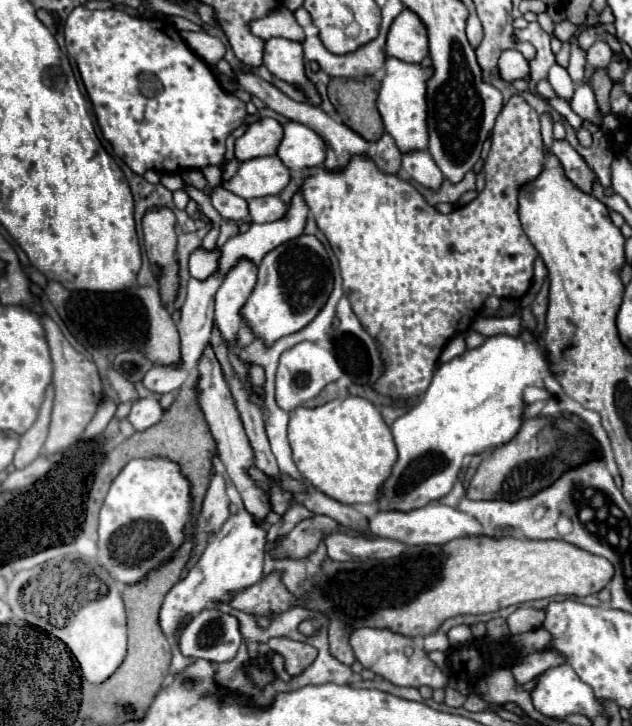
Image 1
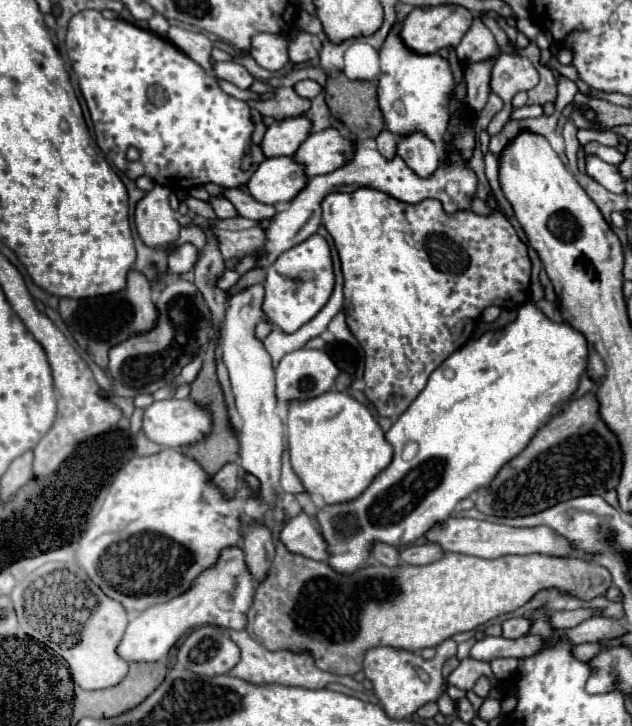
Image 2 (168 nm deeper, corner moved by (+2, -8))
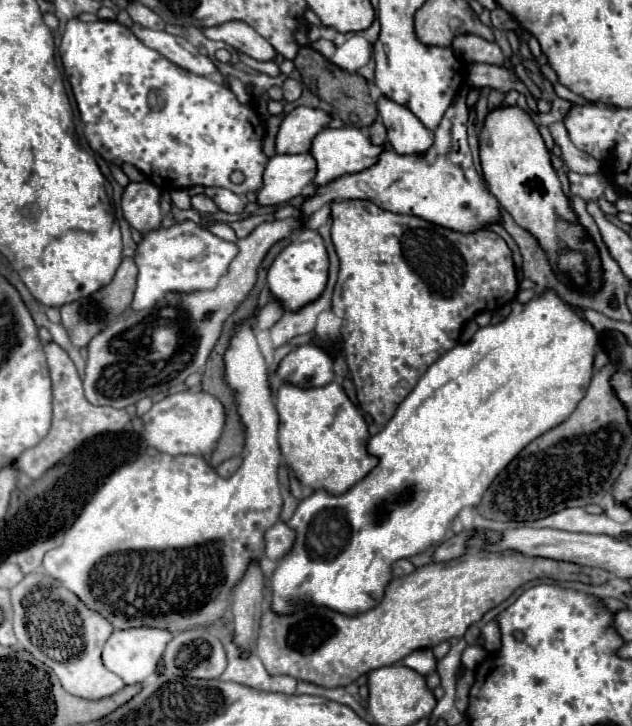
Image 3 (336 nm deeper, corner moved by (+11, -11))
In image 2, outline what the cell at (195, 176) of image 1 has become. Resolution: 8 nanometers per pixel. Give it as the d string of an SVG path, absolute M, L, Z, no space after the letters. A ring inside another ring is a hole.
M206 184L204 188L210 192L210 196L216 196L222 190L222 194L234 204L234 208L238 210L238 214L244 216L244 218L248 218L248 220L264 222L264 220L274 218L274 214L276 214L274 206L260 204L260 202L256 202L254 198L250 198L246 192L242 192L238 188L220 188L220 186L214 186L214 184Z

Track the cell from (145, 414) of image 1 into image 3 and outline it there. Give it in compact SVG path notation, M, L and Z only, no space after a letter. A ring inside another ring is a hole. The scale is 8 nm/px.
M181 391L157 401L143 417L147 445L167 455L211 455L225 425L223 403L207 391Z

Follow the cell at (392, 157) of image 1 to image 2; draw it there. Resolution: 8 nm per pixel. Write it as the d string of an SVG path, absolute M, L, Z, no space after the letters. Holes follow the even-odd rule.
M382 130L380 136L376 138L376 142L378 142L378 152L380 152L384 158L392 160L392 158L396 156L396 146L398 146L398 136L396 136L396 134L392 134L392 132L388 132L388 130Z

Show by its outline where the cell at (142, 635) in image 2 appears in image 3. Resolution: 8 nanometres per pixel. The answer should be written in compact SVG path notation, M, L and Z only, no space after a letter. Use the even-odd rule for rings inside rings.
M137 627L137 629L125 629L125 631L113 631L113 635L107 639L103 647L103 665L119 675L127 685L143 683L151 673L155 673L157 663L165 651L165 645L171 641L171 633L163 629L149 629L149 627Z

